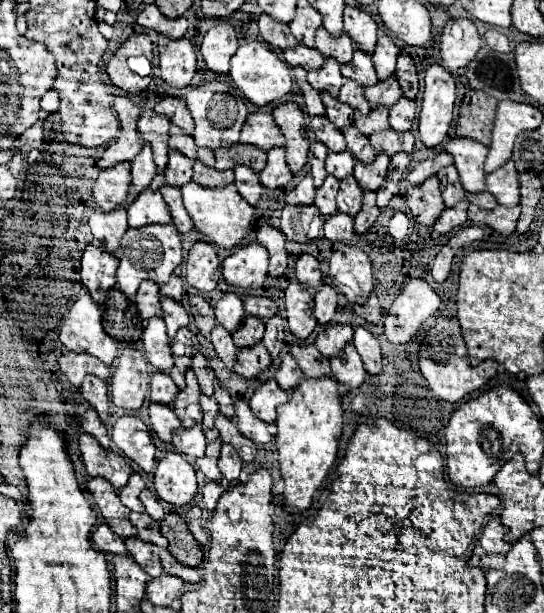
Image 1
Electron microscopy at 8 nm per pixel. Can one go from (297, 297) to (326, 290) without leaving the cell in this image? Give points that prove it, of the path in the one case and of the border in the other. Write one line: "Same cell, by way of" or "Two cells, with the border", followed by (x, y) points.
Two cells, with the border (312, 290), (314, 297), (313, 311), (316, 320), (319, 322), (319, 325)

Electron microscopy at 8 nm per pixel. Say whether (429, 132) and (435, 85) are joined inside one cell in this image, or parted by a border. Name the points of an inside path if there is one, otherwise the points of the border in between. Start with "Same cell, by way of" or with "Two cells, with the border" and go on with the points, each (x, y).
Same cell, by way of (429, 109)

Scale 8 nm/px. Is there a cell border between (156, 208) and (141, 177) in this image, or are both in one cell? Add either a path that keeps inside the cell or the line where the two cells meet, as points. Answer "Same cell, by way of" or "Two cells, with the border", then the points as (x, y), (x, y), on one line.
Two cells, with the border (125, 206), (131, 204), (140, 195), (140, 192), (143, 192), (146, 188), (150, 187)

